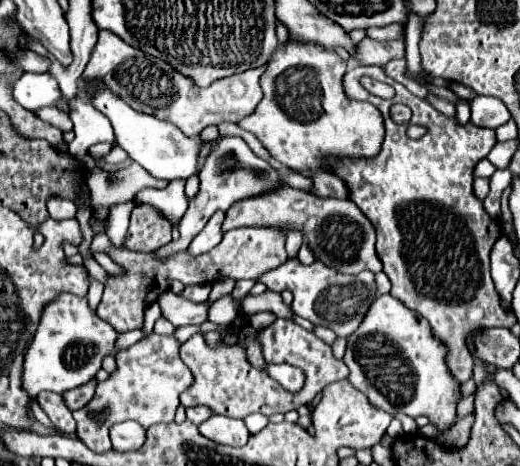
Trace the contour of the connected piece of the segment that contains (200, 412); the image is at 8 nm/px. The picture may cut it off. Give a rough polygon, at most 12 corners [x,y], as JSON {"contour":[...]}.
{"contour":[[189,407],[187,419],[195,425],[213,415],[209,407]]}

